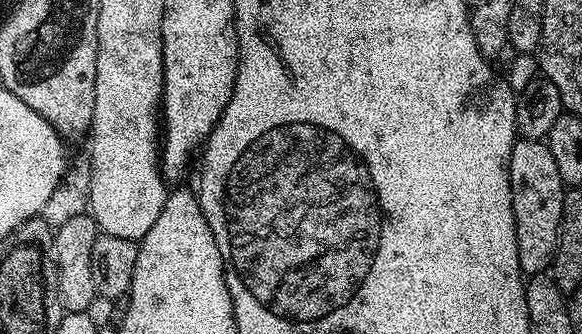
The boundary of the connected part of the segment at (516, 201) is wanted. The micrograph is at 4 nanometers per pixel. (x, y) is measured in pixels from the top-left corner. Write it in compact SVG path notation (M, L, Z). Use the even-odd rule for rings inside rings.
M519 138L511 149L507 171L511 177L511 199L515 217L515 235L517 236L517 260L524 275L534 276L550 271L551 261L557 252L557 232L561 224L561 204L565 193L565 184L557 164L553 161L553 152L549 152L546 141L537 138Z

